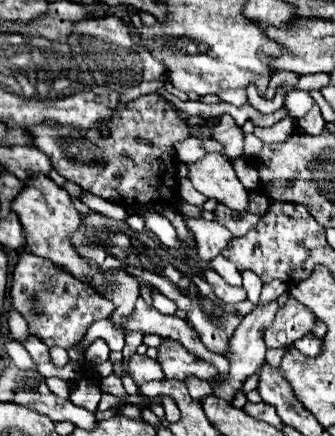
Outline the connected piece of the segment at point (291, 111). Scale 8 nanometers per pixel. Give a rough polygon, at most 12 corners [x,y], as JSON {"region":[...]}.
{"region":[[304,90],[288,92],[284,110],[292,120],[302,118],[314,100]]}

